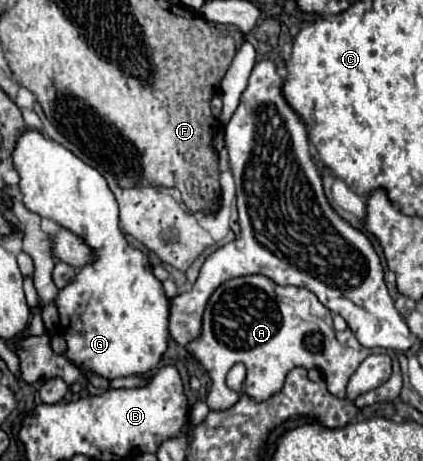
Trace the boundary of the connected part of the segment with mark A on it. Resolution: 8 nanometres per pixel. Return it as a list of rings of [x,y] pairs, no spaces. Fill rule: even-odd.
[[[241,276],[241,278],[229,280],[225,286],[219,286],[211,294],[211,298],[209,298],[209,302],[205,306],[201,334],[199,334],[199,338],[195,338],[195,340],[191,340],[187,344],[187,352],[195,360],[199,360],[203,364],[203,368],[207,370],[207,374],[211,376],[213,384],[211,384],[211,390],[209,390],[209,396],[207,396],[209,410],[229,410],[231,406],[235,406],[235,402],[239,402],[241,394],[247,394],[255,402],[265,402],[267,398],[273,398],[283,388],[283,382],[285,382],[287,374],[293,368],[297,368],[297,366],[307,368],[307,370],[319,368],[321,374],[323,374],[323,380],[327,382],[327,390],[331,390],[331,394],[335,394],[337,398],[343,398],[347,382],[353,376],[353,372],[357,370],[357,366],[367,356],[379,354],[379,352],[391,356],[391,360],[393,360],[393,374],[379,388],[359,396],[357,398],[357,406],[365,408],[365,406],[371,406],[371,404],[383,402],[383,400],[393,402],[393,400],[399,398],[399,392],[403,388],[403,380],[401,380],[401,372],[399,372],[399,360],[397,360],[397,354],[393,350],[371,350],[371,348],[365,348],[365,346],[359,344],[359,340],[353,336],[353,332],[349,328],[345,332],[335,332],[333,330],[331,312],[317,300],[317,296],[313,292],[309,292],[305,288],[293,288],[293,286],[279,288],[267,276]],[[237,362],[243,362],[247,366],[247,378],[245,378],[245,384],[243,384],[241,392],[235,392],[235,390],[231,390],[225,384],[227,372]]]

